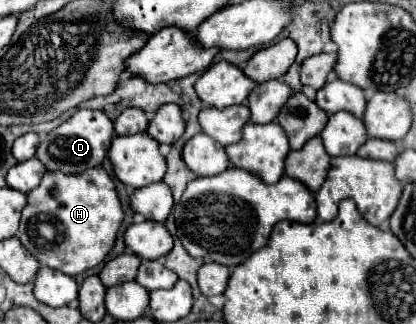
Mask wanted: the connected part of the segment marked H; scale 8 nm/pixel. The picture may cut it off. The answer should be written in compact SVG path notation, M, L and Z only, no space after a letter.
M96 166L84 174L46 172L40 186L28 192L28 204L22 210L18 238L24 248L44 266L78 276L108 256L124 220L118 190L110 174Z

